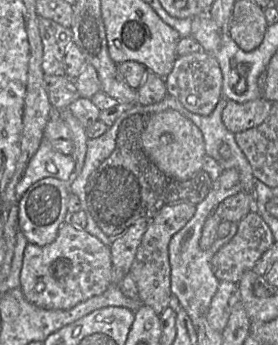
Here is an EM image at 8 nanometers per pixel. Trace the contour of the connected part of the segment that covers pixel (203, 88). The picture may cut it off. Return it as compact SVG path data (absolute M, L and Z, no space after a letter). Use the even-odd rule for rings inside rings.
M200 50L178 56L170 74L164 79L167 95L177 99L192 113L210 115L222 97L222 72L215 57Z

